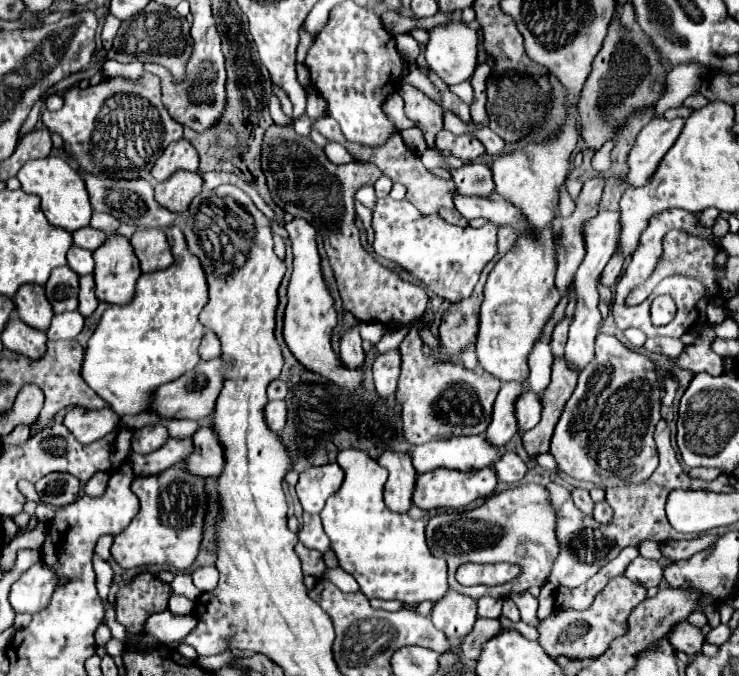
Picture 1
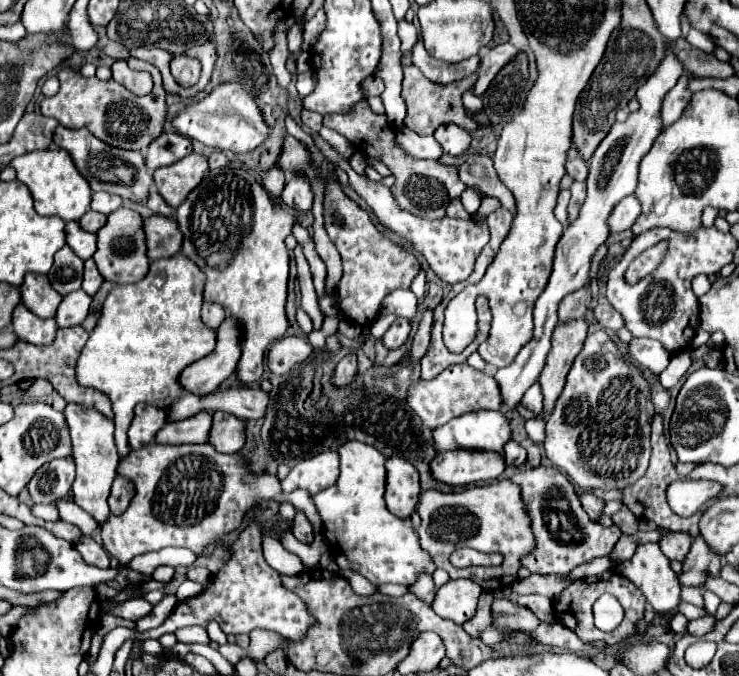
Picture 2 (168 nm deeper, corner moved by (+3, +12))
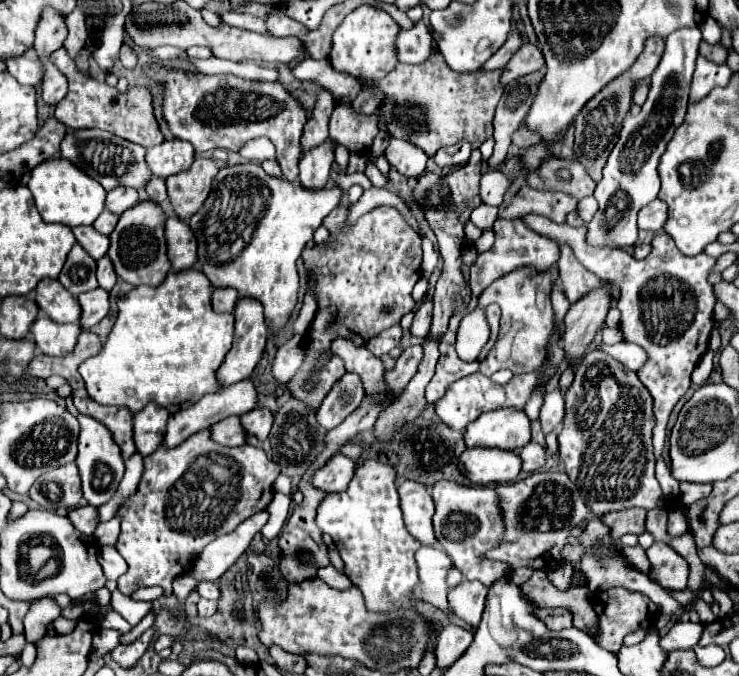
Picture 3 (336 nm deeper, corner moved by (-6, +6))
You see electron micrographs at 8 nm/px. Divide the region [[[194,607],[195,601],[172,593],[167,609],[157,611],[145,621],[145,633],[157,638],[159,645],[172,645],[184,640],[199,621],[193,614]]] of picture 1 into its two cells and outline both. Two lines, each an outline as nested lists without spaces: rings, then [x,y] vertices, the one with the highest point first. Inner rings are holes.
[[[181,594],[170,595],[167,609],[170,609],[173,614],[191,614],[195,607],[195,601],[181,596]]]
[[[170,609],[157,611],[145,621],[145,633],[157,638],[159,645],[172,645],[184,640],[198,624],[195,614],[173,614]]]

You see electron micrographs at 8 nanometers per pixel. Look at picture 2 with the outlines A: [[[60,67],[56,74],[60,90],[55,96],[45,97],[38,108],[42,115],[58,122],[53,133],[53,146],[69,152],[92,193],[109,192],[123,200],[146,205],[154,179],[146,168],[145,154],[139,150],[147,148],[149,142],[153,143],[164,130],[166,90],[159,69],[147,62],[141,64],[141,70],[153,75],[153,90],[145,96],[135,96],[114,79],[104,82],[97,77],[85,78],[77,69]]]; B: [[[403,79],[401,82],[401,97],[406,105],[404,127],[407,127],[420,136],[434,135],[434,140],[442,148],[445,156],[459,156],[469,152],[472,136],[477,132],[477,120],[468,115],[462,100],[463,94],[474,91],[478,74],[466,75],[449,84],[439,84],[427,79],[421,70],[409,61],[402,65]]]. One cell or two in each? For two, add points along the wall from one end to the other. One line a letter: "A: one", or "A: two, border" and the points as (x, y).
A: two, border (58, 125), (70, 128), (86, 127), (99, 139), (111, 145), (136, 149), (138, 151)
B: two, border (434, 134), (444, 123), (454, 123), (472, 134)

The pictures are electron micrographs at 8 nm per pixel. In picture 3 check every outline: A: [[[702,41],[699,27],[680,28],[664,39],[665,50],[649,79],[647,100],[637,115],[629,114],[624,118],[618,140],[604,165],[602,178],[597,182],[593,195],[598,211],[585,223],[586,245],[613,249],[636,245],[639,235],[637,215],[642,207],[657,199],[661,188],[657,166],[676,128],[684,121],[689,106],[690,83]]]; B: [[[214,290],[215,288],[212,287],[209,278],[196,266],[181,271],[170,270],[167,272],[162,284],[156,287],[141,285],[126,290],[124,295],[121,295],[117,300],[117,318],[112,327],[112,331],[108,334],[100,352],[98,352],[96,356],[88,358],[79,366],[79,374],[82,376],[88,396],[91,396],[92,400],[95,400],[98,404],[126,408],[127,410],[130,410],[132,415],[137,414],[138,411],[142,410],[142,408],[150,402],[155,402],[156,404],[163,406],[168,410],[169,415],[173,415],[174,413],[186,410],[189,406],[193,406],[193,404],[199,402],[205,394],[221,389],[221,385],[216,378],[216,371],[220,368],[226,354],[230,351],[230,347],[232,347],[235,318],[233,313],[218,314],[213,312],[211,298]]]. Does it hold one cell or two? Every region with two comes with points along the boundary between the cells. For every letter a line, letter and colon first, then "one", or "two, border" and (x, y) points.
A: one
B: one

